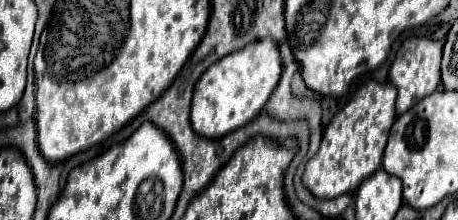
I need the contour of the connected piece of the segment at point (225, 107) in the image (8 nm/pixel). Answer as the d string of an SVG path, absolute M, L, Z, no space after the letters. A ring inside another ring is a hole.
M259 39L219 59L219 63L213 63L195 85L191 105L193 131L203 137L215 139L249 123L253 117L261 113L271 91L277 87L281 69L283 69L281 55L273 39Z

